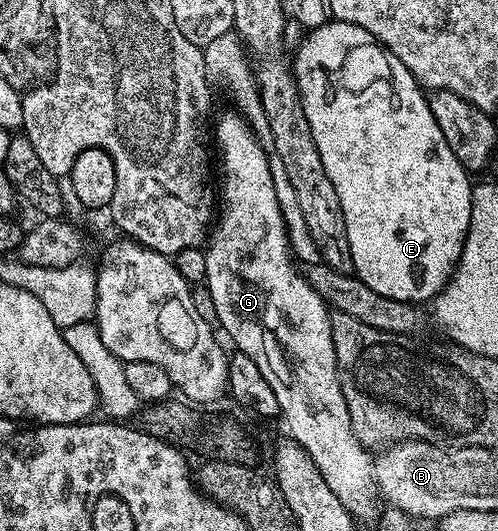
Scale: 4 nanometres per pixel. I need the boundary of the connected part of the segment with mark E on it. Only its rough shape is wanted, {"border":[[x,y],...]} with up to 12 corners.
{"border":[[365,27],[293,53],[354,276],[412,303],[461,259],[472,178]]}

